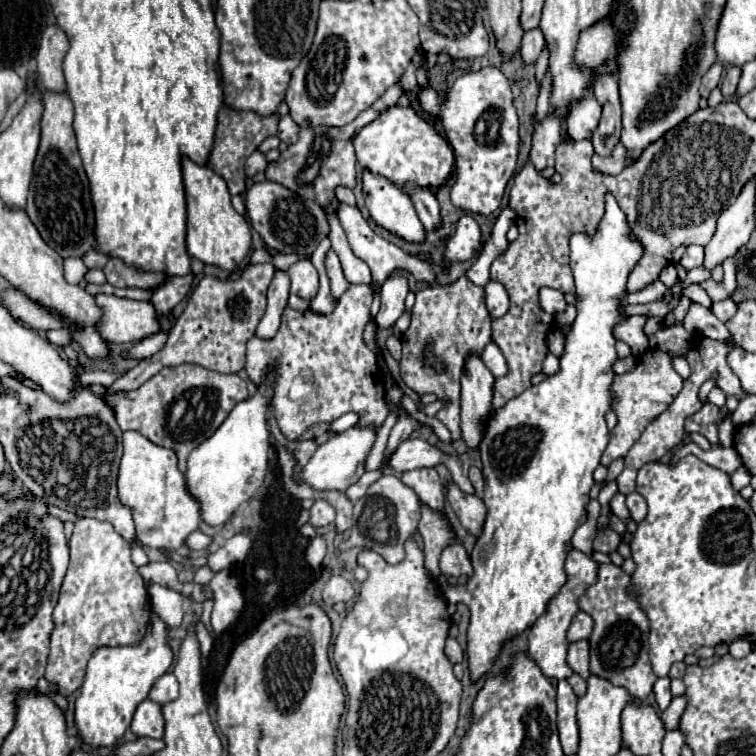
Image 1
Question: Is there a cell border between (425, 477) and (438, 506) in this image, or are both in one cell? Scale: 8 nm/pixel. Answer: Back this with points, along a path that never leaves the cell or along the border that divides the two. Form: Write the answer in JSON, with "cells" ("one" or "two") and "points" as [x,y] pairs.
{"cells":"one","points":[[428,492]]}

